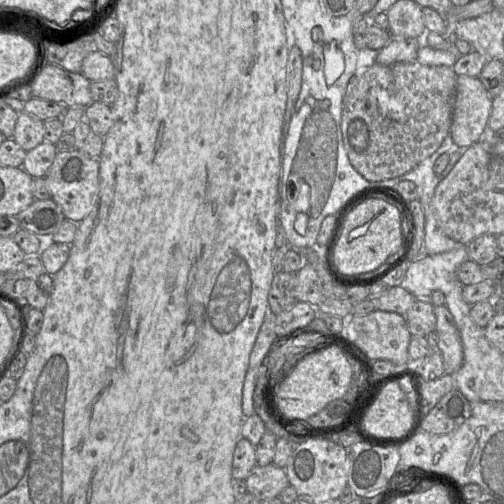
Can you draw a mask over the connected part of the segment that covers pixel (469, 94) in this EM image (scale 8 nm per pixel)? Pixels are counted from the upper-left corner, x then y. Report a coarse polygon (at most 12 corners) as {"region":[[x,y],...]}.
{"region":[[457,76],[450,136],[485,136],[492,102],[479,77]]}

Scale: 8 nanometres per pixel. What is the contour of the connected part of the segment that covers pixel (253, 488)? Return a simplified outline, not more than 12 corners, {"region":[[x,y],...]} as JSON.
{"region":[[257,464],[245,481],[261,501],[290,485],[285,468]]}

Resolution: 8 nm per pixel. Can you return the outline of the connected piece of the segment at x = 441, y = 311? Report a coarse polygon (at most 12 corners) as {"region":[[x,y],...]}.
{"region":[[434,306],[445,373],[463,364],[459,330],[448,308]]}

